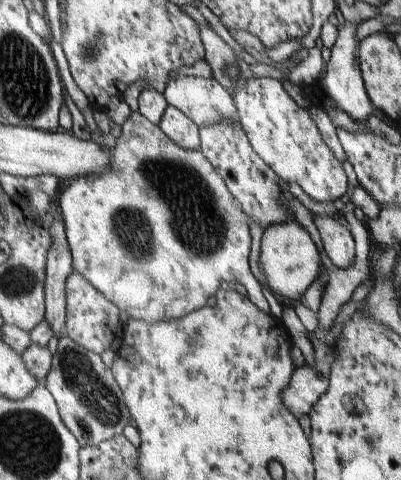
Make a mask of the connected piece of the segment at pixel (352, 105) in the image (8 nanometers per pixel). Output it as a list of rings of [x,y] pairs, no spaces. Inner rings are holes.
[[[345,22],[340,28],[337,42],[331,49],[331,56],[326,63],[325,72],[323,73],[323,82],[326,84],[327,92],[330,99],[337,102],[337,107],[342,109],[355,122],[367,122],[367,118],[375,112],[374,104],[367,92],[367,87],[363,78],[361,61],[360,61],[360,44],[358,24]]]

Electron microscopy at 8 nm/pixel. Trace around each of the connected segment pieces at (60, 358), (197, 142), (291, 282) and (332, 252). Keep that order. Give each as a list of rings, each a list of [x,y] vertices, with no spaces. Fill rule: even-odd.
[[[69,336],[59,338],[57,346],[46,385],[55,400],[58,400],[67,428],[71,429],[82,446],[99,446],[102,442],[123,434],[132,416],[112,368],[107,368],[99,354],[87,350]]]
[[[169,105],[163,115],[160,127],[175,144],[185,150],[202,150],[201,132],[198,124],[179,108]]]
[[[292,219],[283,224],[271,224],[265,229],[261,239],[259,268],[269,284],[269,289],[283,298],[300,301],[303,294],[311,288],[311,284],[319,278],[321,270],[319,248],[315,246],[313,238],[297,220]]]
[[[335,218],[314,220],[320,234],[323,252],[332,264],[341,269],[354,266],[356,261],[356,240],[354,234]]]

